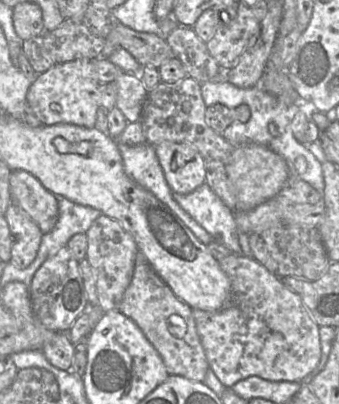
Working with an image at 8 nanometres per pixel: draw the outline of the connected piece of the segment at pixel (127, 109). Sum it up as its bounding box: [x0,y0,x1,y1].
[114,73,147,123]

